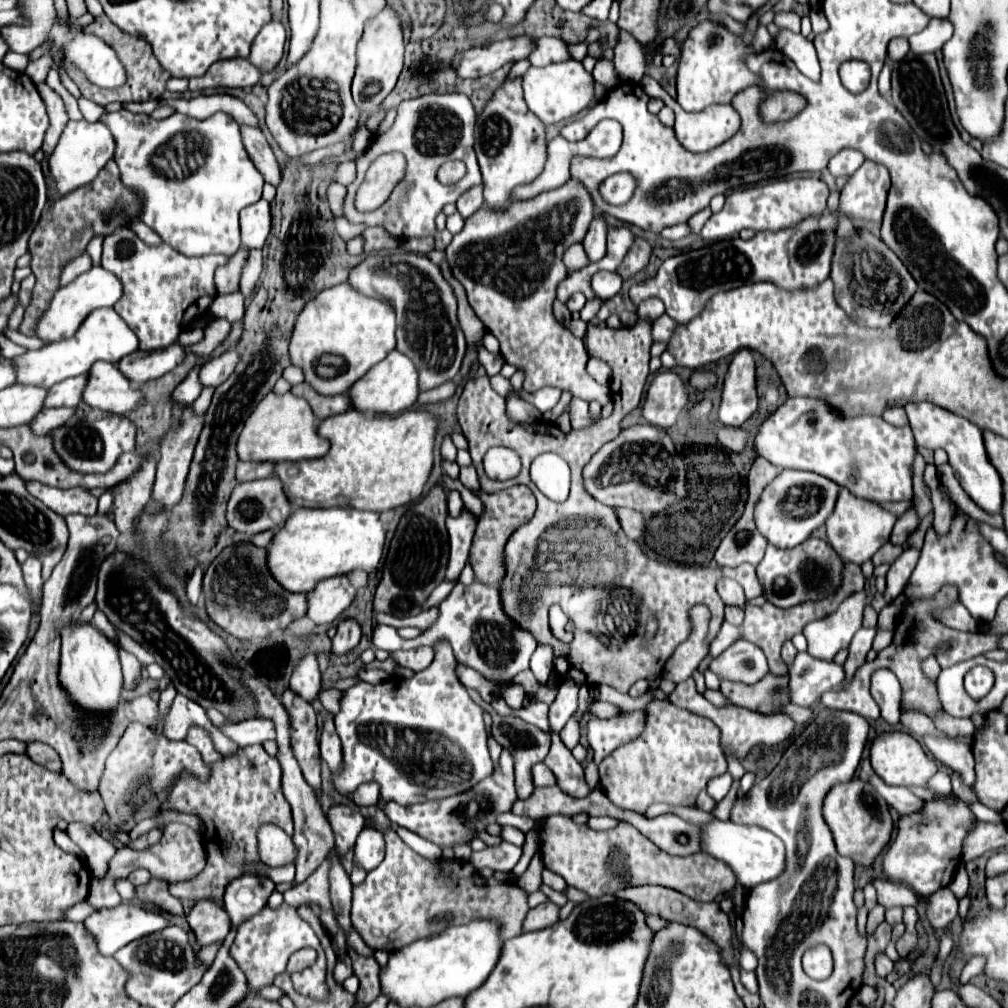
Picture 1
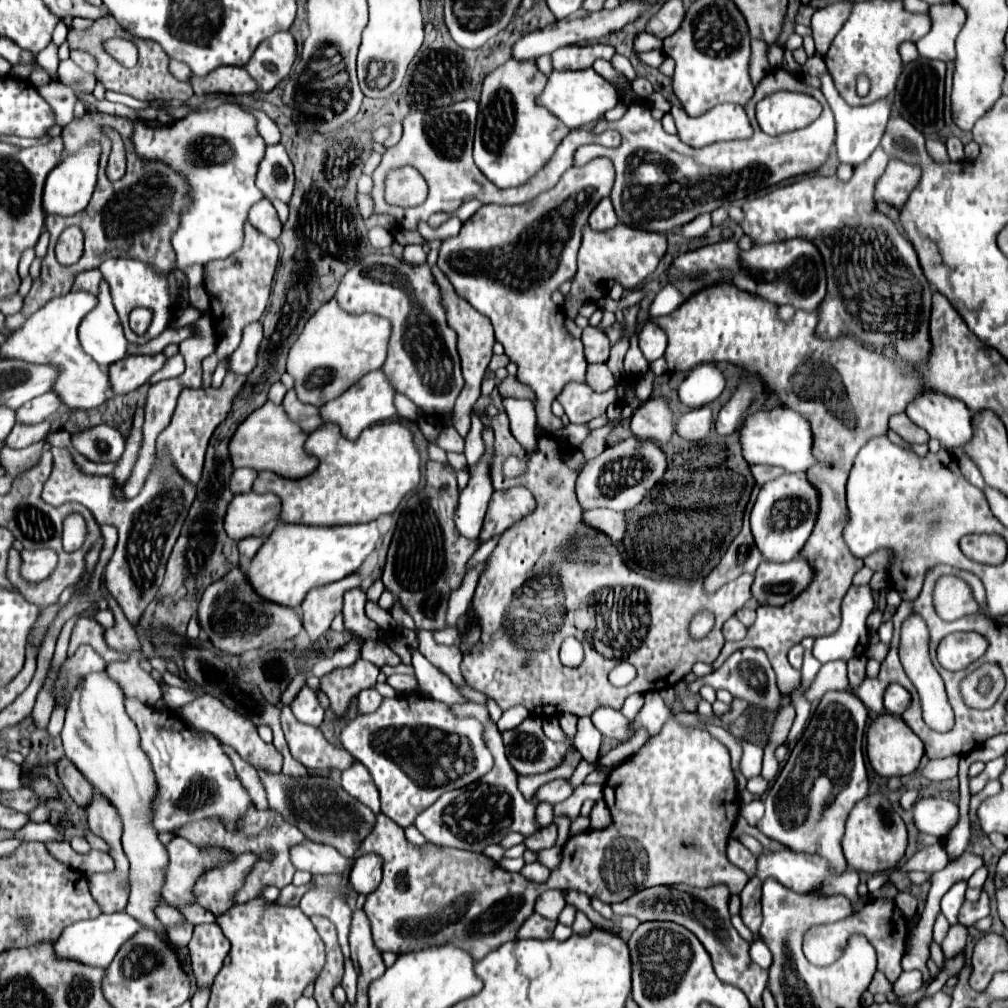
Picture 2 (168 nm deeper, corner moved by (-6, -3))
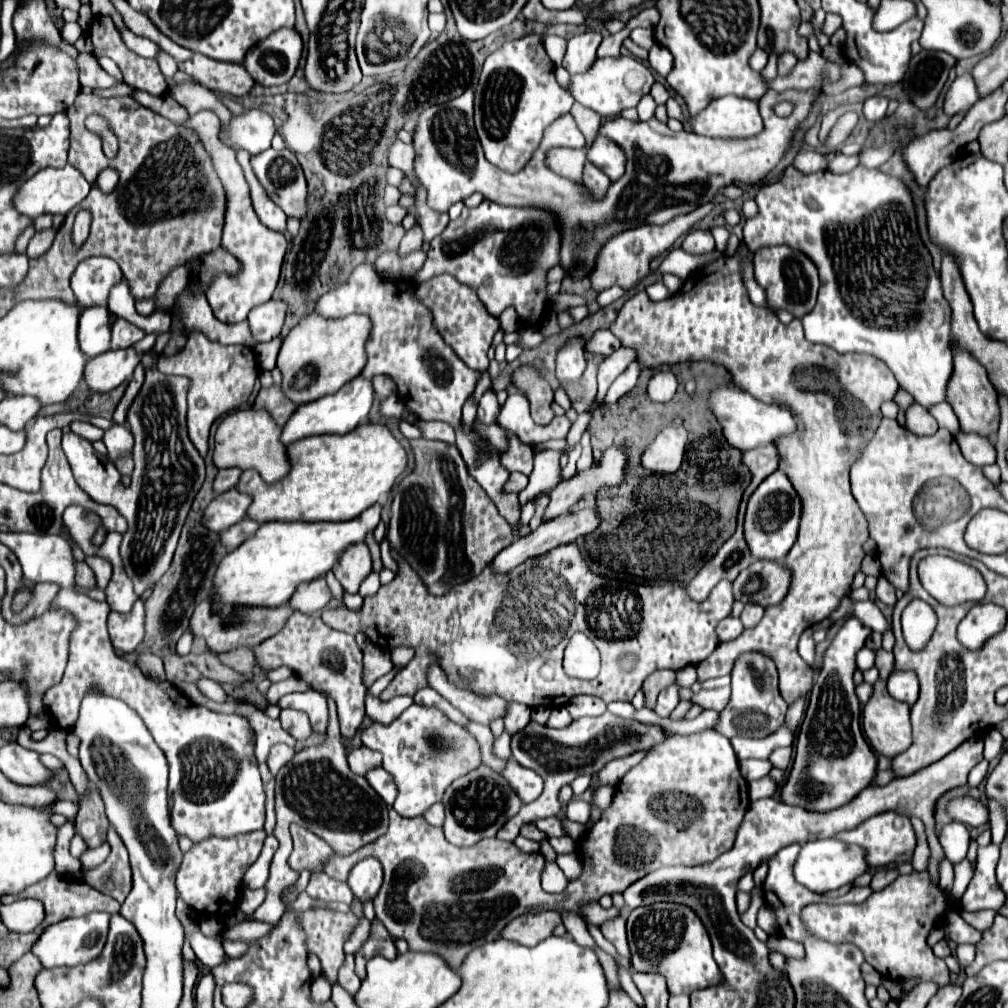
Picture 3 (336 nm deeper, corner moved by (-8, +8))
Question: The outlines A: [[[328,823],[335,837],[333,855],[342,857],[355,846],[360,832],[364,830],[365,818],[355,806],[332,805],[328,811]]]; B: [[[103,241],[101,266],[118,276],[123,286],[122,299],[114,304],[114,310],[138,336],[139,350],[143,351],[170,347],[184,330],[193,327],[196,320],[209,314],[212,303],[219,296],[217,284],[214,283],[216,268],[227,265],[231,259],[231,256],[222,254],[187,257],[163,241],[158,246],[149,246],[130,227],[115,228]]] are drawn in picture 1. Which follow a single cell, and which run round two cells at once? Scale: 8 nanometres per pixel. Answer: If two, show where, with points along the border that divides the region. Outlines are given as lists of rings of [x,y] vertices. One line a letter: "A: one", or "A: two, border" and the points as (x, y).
A: one
B: one

